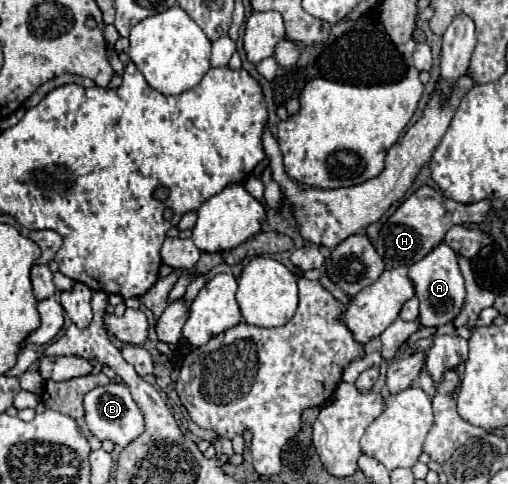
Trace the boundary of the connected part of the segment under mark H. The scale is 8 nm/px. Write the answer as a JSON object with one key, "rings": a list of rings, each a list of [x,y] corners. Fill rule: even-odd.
{"rings":[[[421,186],[417,192],[413,192],[399,208],[397,212],[383,224],[375,250],[385,260],[385,268],[397,268],[397,266],[411,266],[419,258],[427,256],[447,234],[447,230],[455,224],[463,222],[483,222],[487,210],[491,208],[489,199],[481,200],[477,204],[459,204],[455,200],[445,198],[437,190],[429,186]]]}

